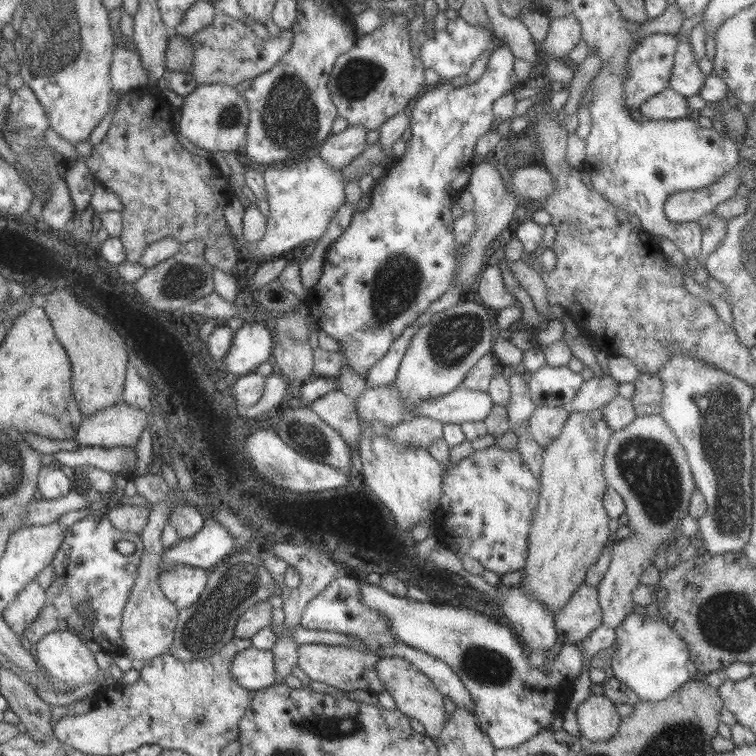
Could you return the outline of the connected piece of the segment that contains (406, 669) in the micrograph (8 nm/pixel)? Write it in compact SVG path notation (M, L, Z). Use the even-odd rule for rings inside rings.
M382 657L377 662L376 670L384 688L394 698L397 710L419 720L425 726L426 734L432 739L437 739L449 715L445 710L444 695L438 692L430 678L402 657Z

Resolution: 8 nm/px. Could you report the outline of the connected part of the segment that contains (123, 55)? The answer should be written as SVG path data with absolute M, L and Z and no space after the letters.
M125 46L114 49L110 78L113 90L120 90L122 94L149 85L147 73L142 67L141 55Z

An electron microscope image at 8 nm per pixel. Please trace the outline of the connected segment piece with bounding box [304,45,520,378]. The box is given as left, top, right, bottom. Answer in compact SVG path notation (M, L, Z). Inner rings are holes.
M510 47L494 48L487 64L486 72L474 84L458 88L451 84L437 84L414 103L410 123L412 136L406 142L404 155L396 158L376 181L369 208L354 212L348 229L330 245L321 277L304 295L309 314L318 328L342 345L338 353L347 360L345 364L364 378L369 368L388 352L394 340L402 336L453 282L458 243L450 208L469 183L478 139L494 130L498 122L493 113L494 101L511 92L520 81L515 76Z

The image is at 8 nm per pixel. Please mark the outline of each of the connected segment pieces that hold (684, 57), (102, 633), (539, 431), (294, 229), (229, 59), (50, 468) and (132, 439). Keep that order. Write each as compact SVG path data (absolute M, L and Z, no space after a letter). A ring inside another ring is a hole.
M688 37L679 42L672 73L669 88L685 97L698 94L706 82L706 69L694 59Z
M105 514L88 515L66 528L60 548L51 563L56 577L46 590L47 601L39 617L25 630L25 642L31 647L49 632L67 630L86 642L98 642L102 650L112 656L129 655L120 632L122 611L134 586L142 554L144 546L141 536L114 528ZM119 540L134 542L136 551L130 556L120 554L116 549ZM83 602L93 608L93 622L79 615L79 606Z
M568 406L537 407L528 421L529 431L534 441L546 449L562 433L568 419Z
M318 155L288 167L275 164L264 166L262 170L270 211L267 231L260 242L246 244L248 250L243 254L255 265L280 257L303 242L317 242L328 230L338 209L346 202L346 182L342 169L330 166Z
M218 11L210 25L190 36L195 48L192 75L198 85L224 84L240 88L244 81L254 80L272 69L288 52L292 39L293 31L289 28L281 30L279 37L271 35L264 40L244 22Z
M56 463L43 466L39 470L37 489L42 498L48 501L64 497L74 489L71 472Z
M119 402L100 413L90 415L90 418L84 418L72 440L80 446L136 447L148 423L150 416L147 409L138 410L126 402Z

